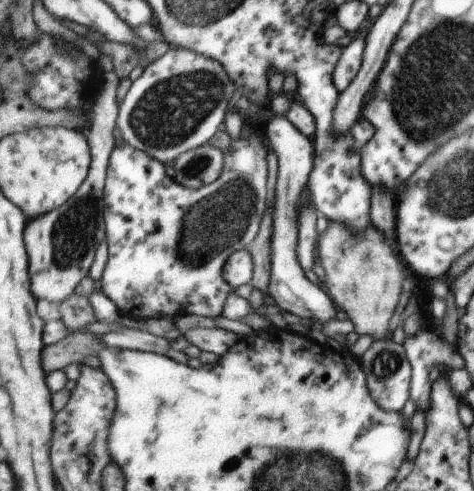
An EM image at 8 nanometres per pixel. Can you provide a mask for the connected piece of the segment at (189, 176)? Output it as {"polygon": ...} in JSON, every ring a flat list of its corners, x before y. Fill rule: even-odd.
{"polygon":[[210,144,184,153,174,164,175,179,185,187,199,189,216,182,225,170,225,152]]}

